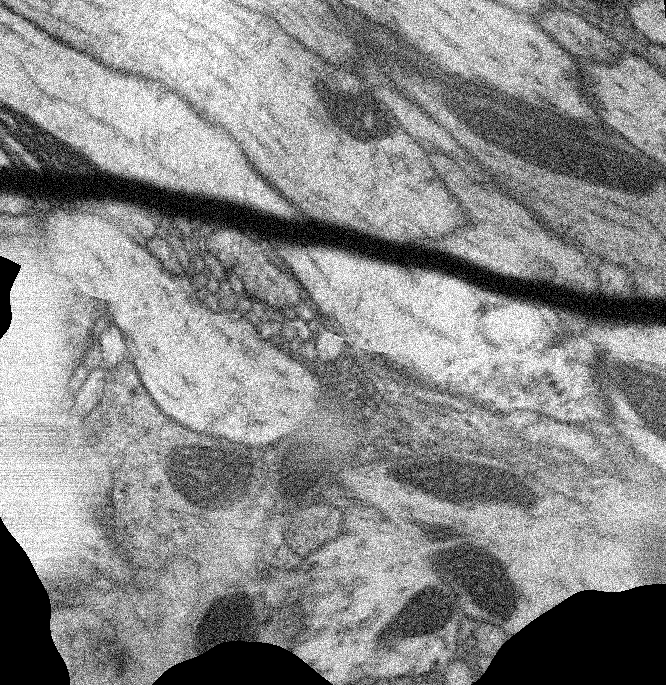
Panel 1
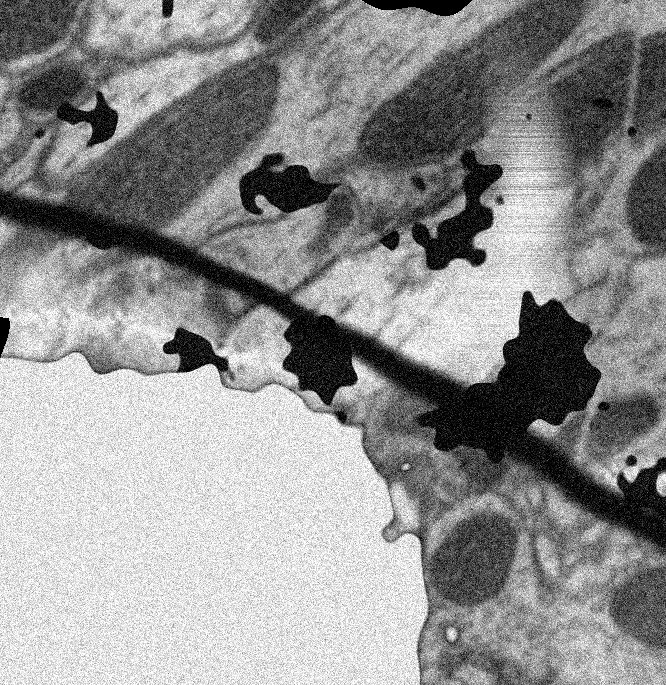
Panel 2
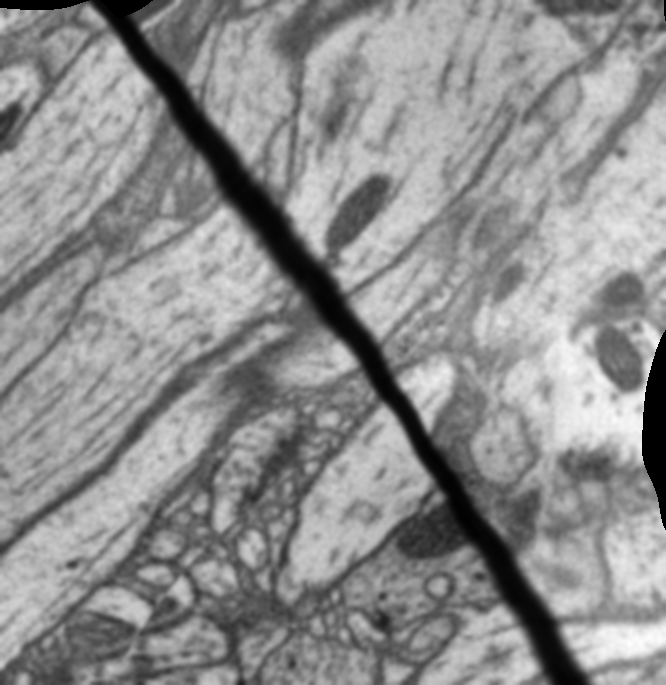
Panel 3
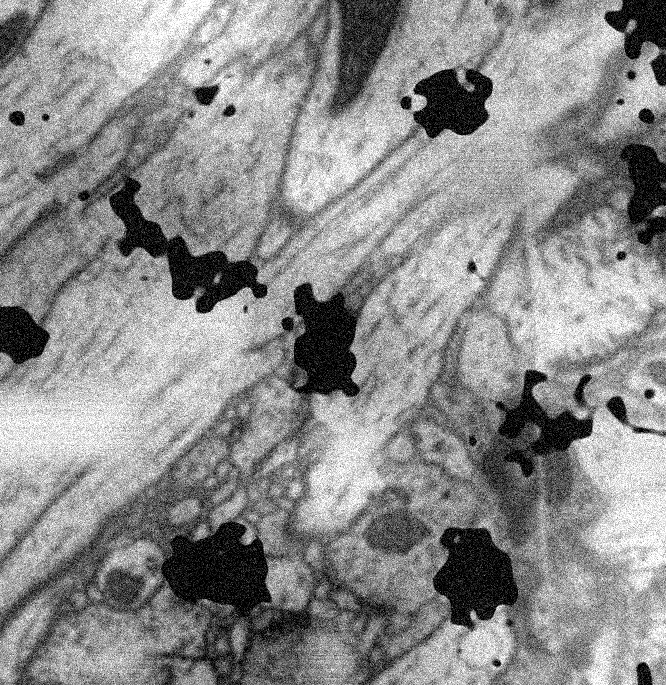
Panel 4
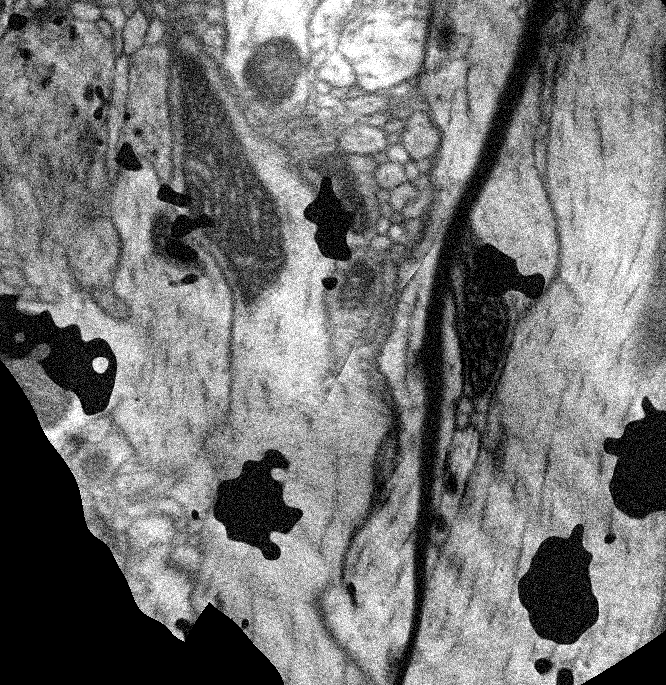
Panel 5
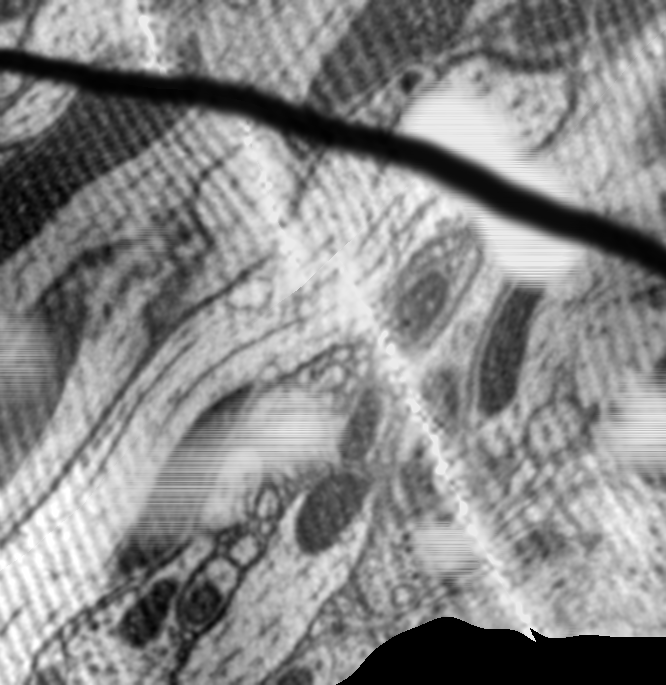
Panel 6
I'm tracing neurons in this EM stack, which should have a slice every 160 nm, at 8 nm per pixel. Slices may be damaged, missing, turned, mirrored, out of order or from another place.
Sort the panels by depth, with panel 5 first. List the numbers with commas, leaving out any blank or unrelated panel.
5, 6, 2, 1, 3, 4

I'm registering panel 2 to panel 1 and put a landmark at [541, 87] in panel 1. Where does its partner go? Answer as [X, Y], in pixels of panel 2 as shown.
[125, 151]

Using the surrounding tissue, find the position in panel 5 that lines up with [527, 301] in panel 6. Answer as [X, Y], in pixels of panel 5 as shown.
[217, 348]

